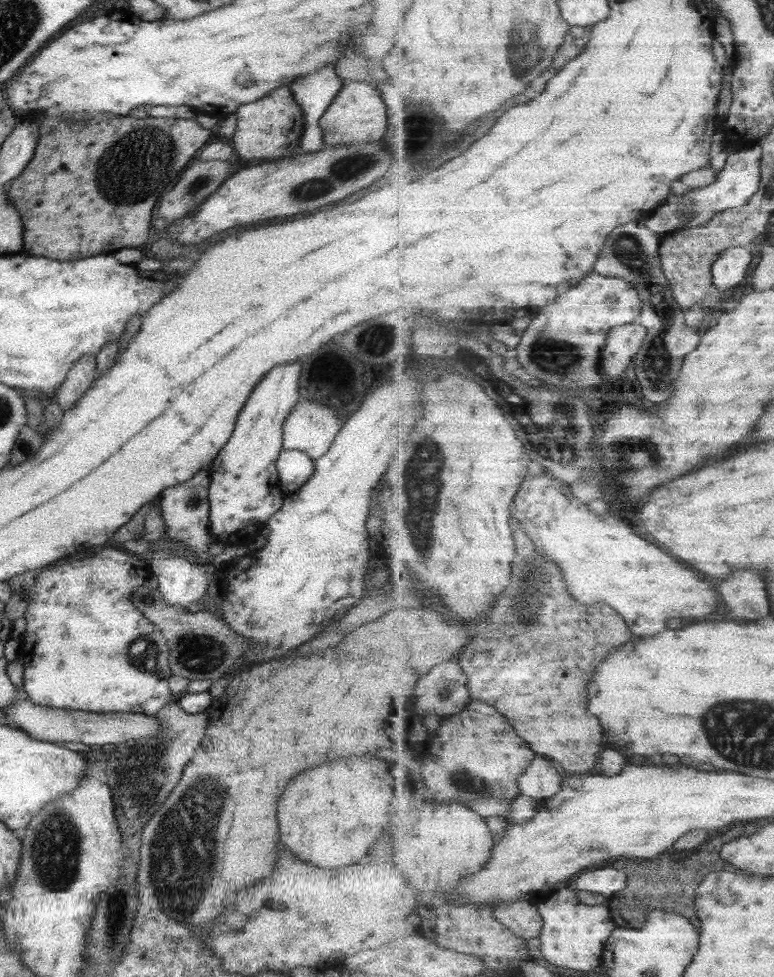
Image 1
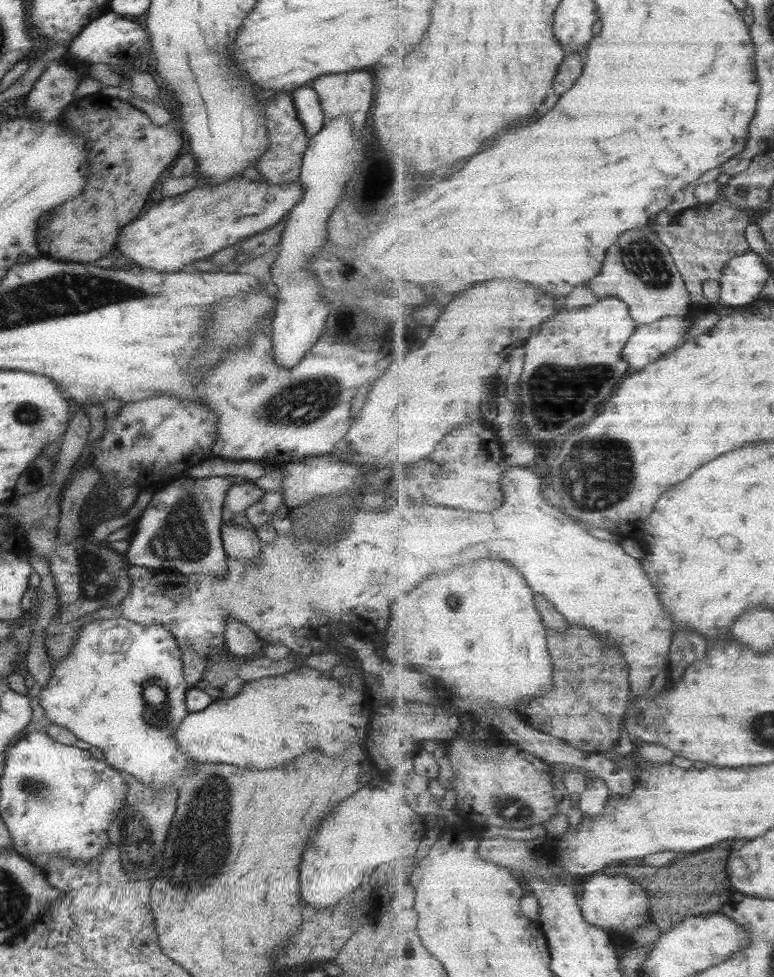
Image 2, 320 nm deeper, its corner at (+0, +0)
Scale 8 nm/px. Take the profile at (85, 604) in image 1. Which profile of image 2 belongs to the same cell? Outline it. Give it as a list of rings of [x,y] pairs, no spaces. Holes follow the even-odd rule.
[[[99,618],[99,620],[90,620],[89,624],[81,628],[79,632],[79,638],[74,638],[74,645],[68,656],[63,657],[58,662],[53,663],[52,677],[49,679],[47,686],[43,686],[38,695],[38,704],[43,709],[44,715],[49,722],[66,728],[67,731],[77,740],[81,740],[101,751],[103,755],[103,761],[111,769],[119,772],[126,772],[131,774],[137,782],[144,784],[147,788],[153,790],[162,790],[162,788],[168,788],[173,786],[175,780],[180,776],[187,776],[193,771],[193,760],[189,758],[188,754],[182,753],[179,750],[179,746],[175,744],[173,740],[173,733],[180,725],[182,718],[187,716],[187,709],[184,703],[184,696],[188,689],[188,683],[184,679],[182,673],[182,663],[184,658],[182,657],[181,650],[176,645],[172,634],[166,628],[159,626],[158,624],[152,624],[151,626],[141,626],[136,622],[125,620],[124,618]]]

